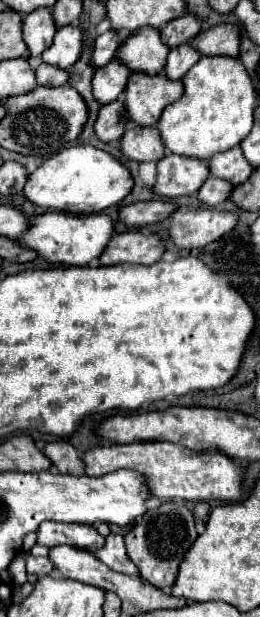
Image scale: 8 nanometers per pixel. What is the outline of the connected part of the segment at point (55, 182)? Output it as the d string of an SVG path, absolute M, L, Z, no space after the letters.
M76 145L52 155L34 173L30 173L24 187L24 195L34 205L44 209L90 215L118 205L132 191L132 187L134 179L130 175L130 169L114 155L92 145Z

